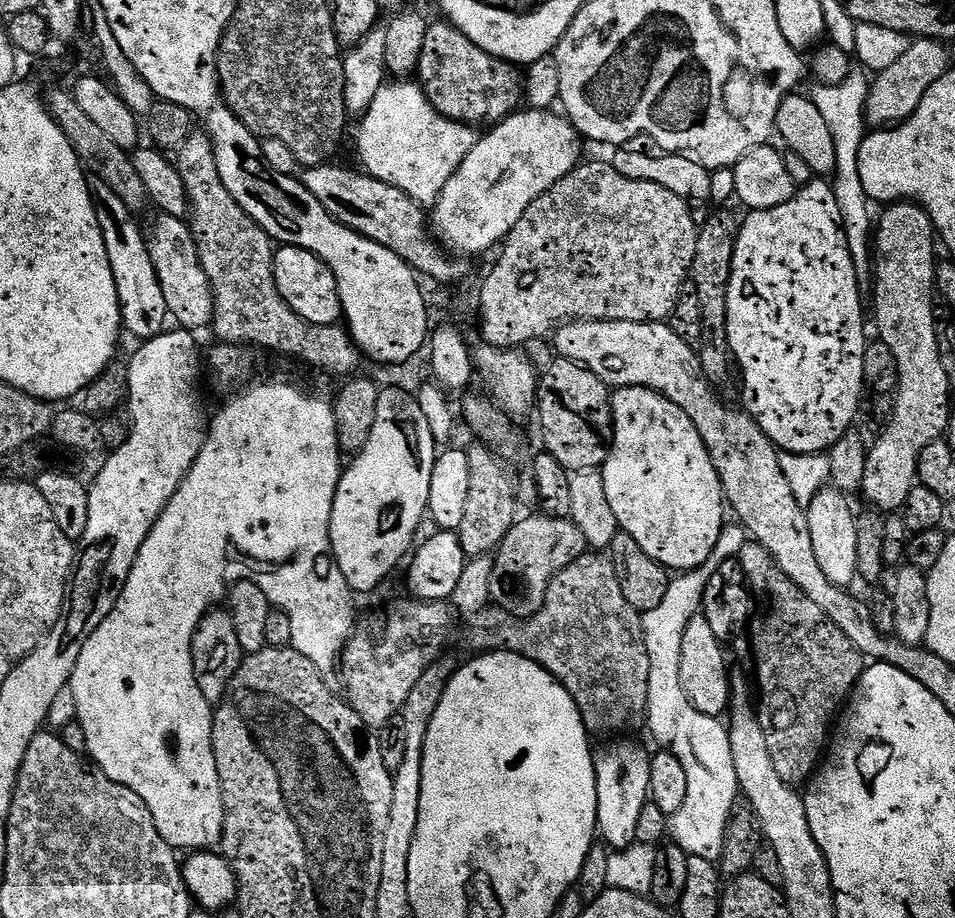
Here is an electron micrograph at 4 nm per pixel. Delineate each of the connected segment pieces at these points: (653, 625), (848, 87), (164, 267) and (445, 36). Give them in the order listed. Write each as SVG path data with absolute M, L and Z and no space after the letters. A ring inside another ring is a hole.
M726 526L720 531L710 558L706 558L702 566L673 575L669 579L662 603L642 616L646 650L650 654L646 728L647 731L652 731L653 738L660 743L659 747L663 751L674 754L674 758L682 762L688 783L682 810L670 817L670 840L689 856L714 861L719 861L724 849L724 832L737 807L736 796L738 800L741 795L740 783L738 774L734 774L734 756L730 754L727 727L717 717L702 714L694 710L694 706L690 706L690 698L686 698L686 690L682 690L682 674L678 674L678 669L682 663L682 634L686 634L690 618L701 615L706 582L714 578L714 573L727 560L737 559L746 543L745 529L735 527Z
M853 70L848 73L847 80L843 84L820 84L810 98L814 106L826 121L826 127L830 129L830 135L834 138L834 150L836 151L836 171L831 177L830 183L834 190L834 198L838 198L838 214L842 214L842 226L846 234L846 242L850 246L850 258L854 262L854 270L861 285L868 286L874 280L874 212L870 207L870 201L866 190L862 190L862 174L860 173L860 151L866 135L866 102L870 80L863 71Z
M157 215L156 225L147 237L148 253L156 267L158 282L162 282L162 294L166 298L168 315L177 320L184 330L207 329L212 323L214 314L214 298L212 287L206 278L206 270L202 270L202 262L198 258L198 246L192 237L192 229L184 220L173 216Z
M447 22L429 23L426 42L422 42L418 83L434 110L469 126L499 124L521 107L526 96L526 80L517 65L486 54L462 30Z

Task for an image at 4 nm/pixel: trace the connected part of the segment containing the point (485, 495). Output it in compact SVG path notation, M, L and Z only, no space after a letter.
M487 446L467 449L470 466L470 490L466 497L466 511L462 517L462 526L458 533L460 545L465 557L486 556L495 553L501 542L510 534L517 522L516 500L518 484L506 469L500 465L495 451Z

